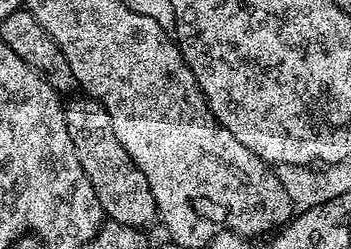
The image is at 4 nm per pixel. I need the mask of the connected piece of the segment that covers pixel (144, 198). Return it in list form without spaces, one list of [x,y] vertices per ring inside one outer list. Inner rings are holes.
[[[78,95],[70,100],[64,105],[68,135],[72,135],[72,147],[76,147],[80,167],[84,167],[84,175],[88,175],[100,199],[103,214],[116,223],[145,230],[146,225],[156,221],[158,208],[152,187],[148,187],[148,179],[144,179],[144,171],[140,171],[140,167],[132,163],[128,151],[124,151],[124,147],[120,147],[120,143],[116,141],[112,119],[108,119],[108,111],[100,102],[85,95]],[[74,99],[75,101],[70,101]]]

